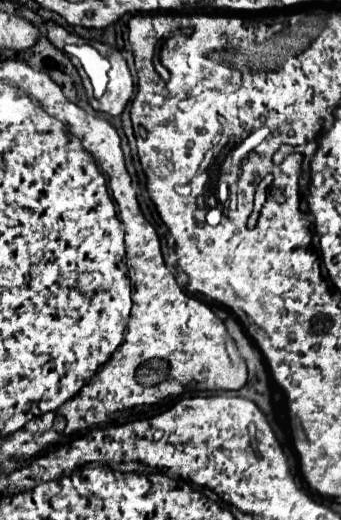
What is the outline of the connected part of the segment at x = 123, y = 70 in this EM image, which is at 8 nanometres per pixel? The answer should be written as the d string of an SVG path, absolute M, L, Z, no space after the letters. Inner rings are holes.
M112 51L112 69L108 71L108 87L106 87L106 93L96 99L94 97L94 91L92 87L86 87L86 95L88 95L88 103L92 105L94 111L102 111L106 115L112 115L112 117L118 117L130 95L132 95L132 77L130 77L130 71L128 71L128 65L126 65L126 59L120 55L120 51Z

